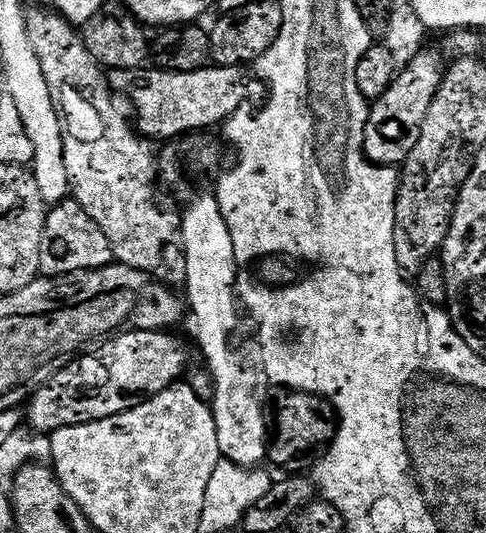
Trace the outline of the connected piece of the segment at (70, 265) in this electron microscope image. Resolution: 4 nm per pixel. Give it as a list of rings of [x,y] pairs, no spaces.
[[[73,199],[61,201],[46,214],[44,239],[40,243],[40,273],[44,277],[63,277],[81,269],[103,269],[114,261],[108,235],[100,231],[96,219]]]

